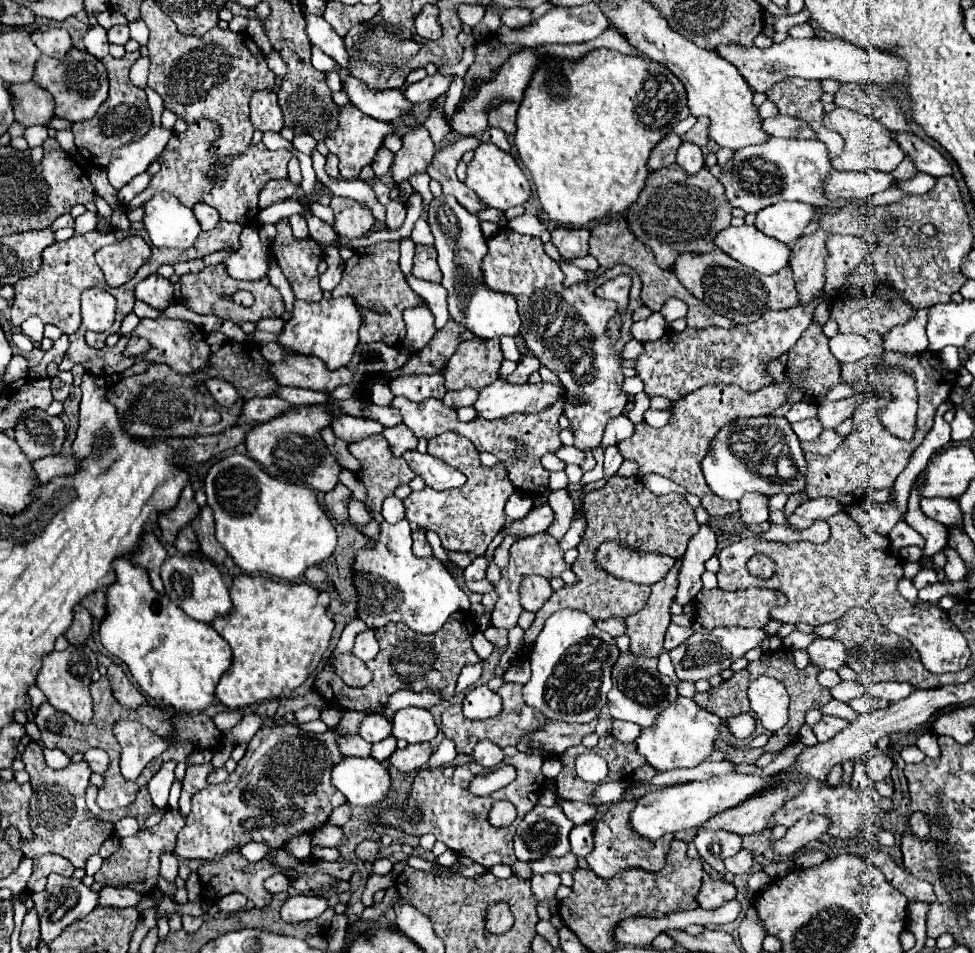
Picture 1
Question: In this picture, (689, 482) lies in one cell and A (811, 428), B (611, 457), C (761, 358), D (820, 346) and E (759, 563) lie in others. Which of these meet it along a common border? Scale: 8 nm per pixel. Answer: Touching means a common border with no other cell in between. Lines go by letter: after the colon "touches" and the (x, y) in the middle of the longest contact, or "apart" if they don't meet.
A: apart
B: touches (619, 452)
C: touches (724, 383)
D: touches (790, 388)
E: apart

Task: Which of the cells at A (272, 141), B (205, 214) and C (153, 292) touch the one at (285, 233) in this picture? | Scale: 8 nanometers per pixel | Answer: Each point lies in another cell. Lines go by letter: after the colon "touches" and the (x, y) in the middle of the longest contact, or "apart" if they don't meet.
A: apart
B: apart
C: apart

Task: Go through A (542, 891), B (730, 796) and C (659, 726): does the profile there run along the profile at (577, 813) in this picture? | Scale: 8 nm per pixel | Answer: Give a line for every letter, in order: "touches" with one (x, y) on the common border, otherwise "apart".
A: apart
B: apart
C: apart

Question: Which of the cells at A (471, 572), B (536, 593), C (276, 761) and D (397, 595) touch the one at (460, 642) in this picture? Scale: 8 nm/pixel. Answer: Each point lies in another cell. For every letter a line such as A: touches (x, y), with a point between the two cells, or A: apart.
A: apart
B: apart
C: touches (394, 693)
D: touches (419, 632)

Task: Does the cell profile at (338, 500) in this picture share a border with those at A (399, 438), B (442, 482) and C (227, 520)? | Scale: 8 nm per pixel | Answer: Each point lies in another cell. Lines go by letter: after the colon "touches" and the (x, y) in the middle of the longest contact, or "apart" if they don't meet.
A: apart
B: apart
C: touches (330, 516)

